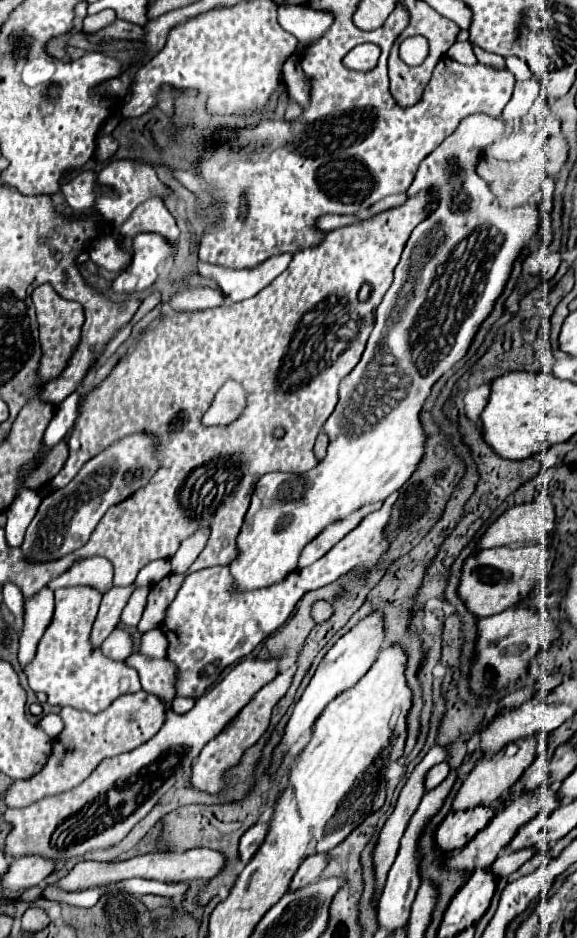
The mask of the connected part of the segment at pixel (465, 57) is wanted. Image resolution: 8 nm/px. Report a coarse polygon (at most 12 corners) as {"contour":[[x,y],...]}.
{"contour":[[455,42],[446,55],[456,62],[476,64],[470,42]]}

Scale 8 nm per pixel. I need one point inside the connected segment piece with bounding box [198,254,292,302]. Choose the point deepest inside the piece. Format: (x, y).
(237, 284)

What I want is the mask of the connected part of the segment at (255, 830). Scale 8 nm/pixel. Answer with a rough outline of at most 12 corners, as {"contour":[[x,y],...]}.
{"contour":[[258,822],[240,838],[240,858],[250,860],[262,846],[268,822]]}

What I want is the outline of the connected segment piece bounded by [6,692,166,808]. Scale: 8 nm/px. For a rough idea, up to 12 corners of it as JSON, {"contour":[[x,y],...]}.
{"contour":[[146,692],[100,714],[62,708],[64,730],[44,770],[16,780],[8,808],[76,788],[104,758],[162,728],[166,708]]}

